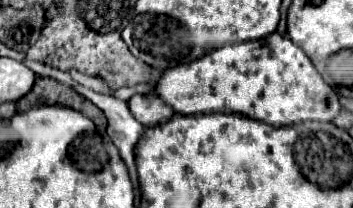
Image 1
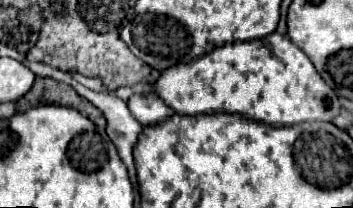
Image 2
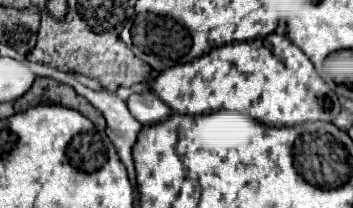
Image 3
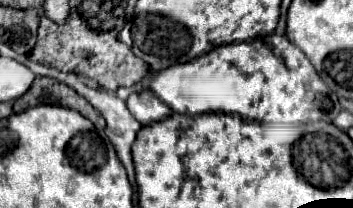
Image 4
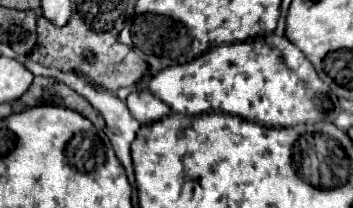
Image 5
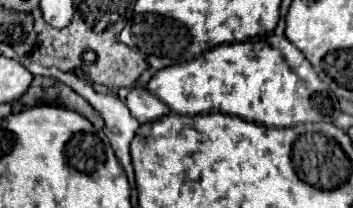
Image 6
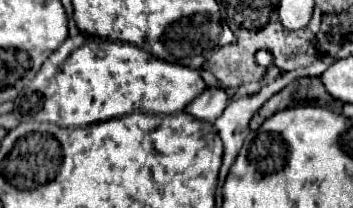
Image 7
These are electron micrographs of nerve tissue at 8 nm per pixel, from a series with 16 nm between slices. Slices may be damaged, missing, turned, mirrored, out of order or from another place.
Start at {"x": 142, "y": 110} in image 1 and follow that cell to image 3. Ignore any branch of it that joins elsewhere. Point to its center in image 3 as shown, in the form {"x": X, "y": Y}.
{"x": 147, "y": 109}

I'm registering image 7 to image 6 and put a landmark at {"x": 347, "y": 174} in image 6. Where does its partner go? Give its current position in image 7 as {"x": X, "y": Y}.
{"x": 5, "y": 174}

